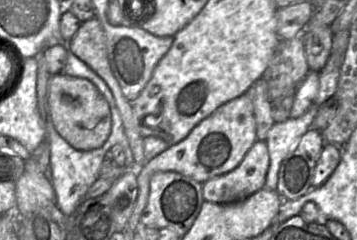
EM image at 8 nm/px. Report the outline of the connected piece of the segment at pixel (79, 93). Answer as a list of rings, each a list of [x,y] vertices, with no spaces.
[[[56,74],[48,85],[48,108],[57,132],[80,151],[98,149],[110,136],[112,118],[109,104],[101,92],[87,79]]]

